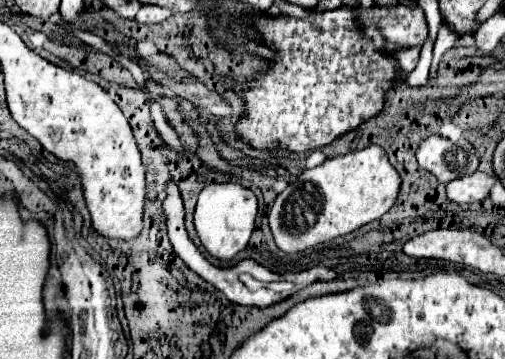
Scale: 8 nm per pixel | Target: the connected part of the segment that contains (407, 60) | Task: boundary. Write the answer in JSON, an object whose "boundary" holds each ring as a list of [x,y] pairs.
{"boundary":[[[389,45],[387,51],[391,55],[395,55],[401,63],[401,67],[405,67],[405,71],[413,71],[417,67],[417,61],[419,61],[419,51],[421,47],[397,47],[397,45]]]}

